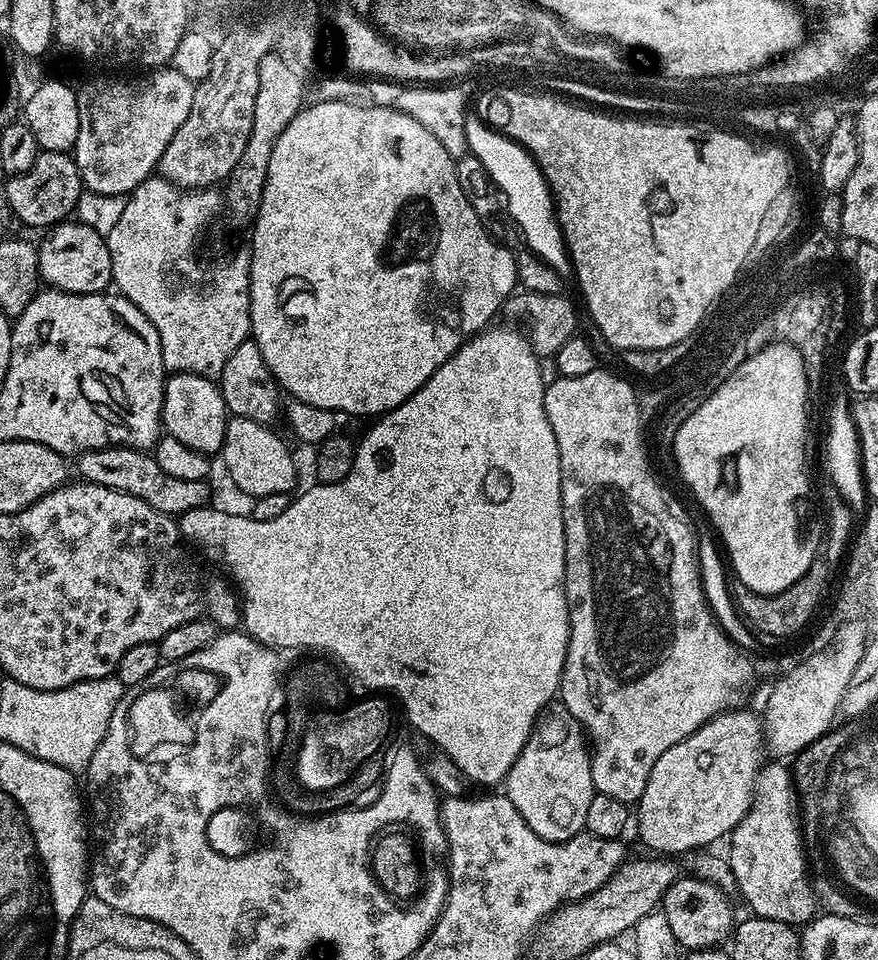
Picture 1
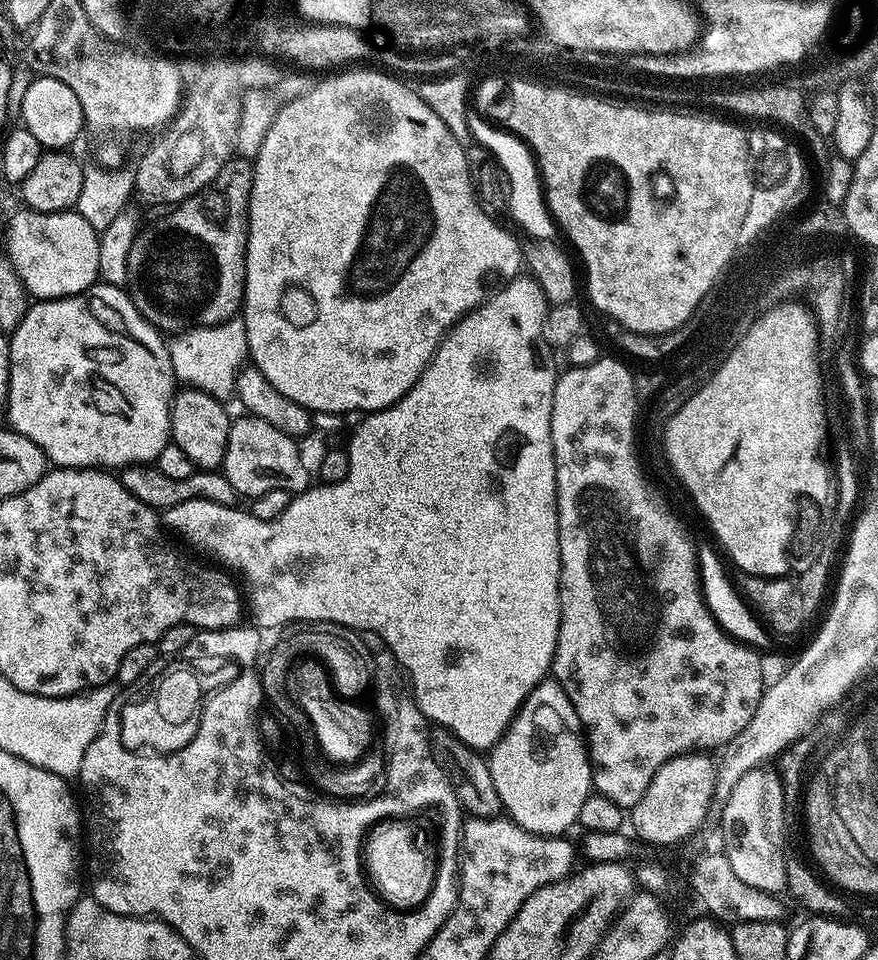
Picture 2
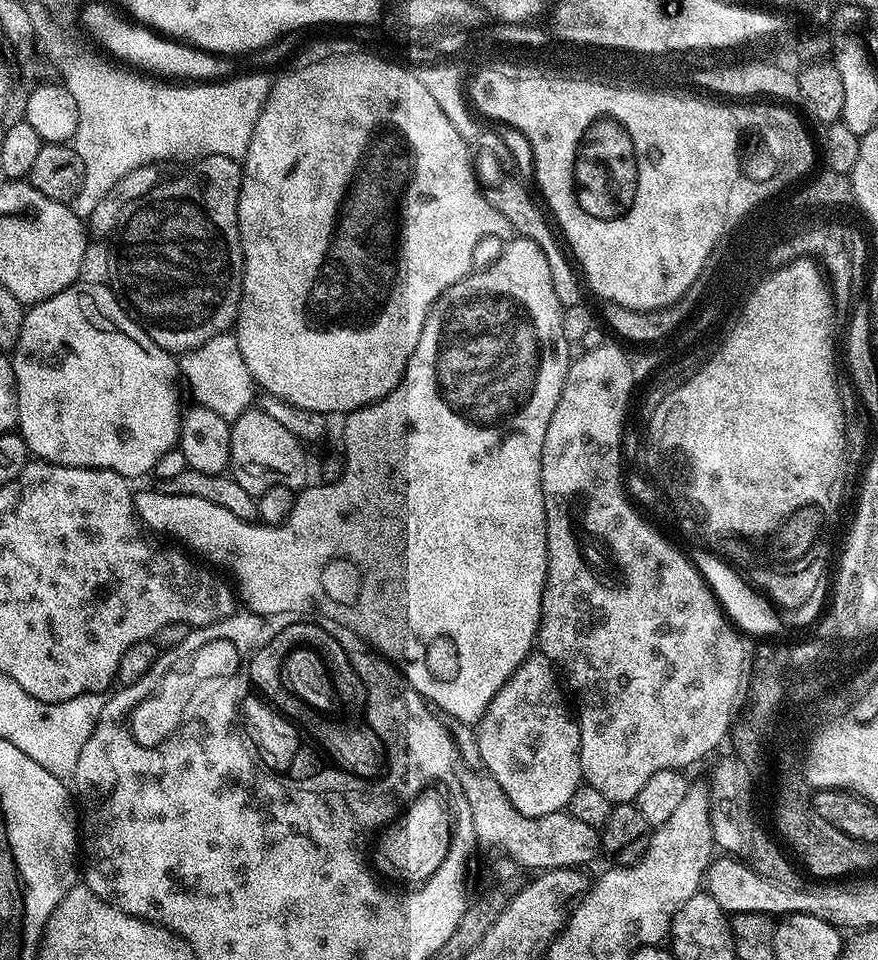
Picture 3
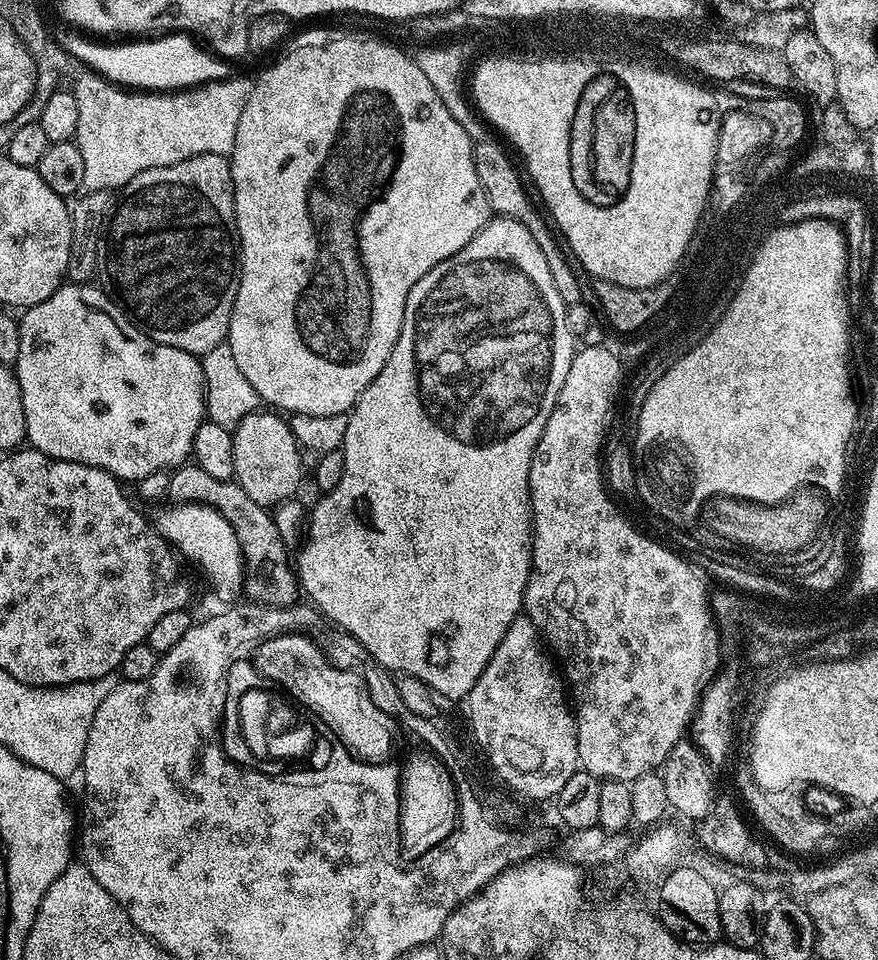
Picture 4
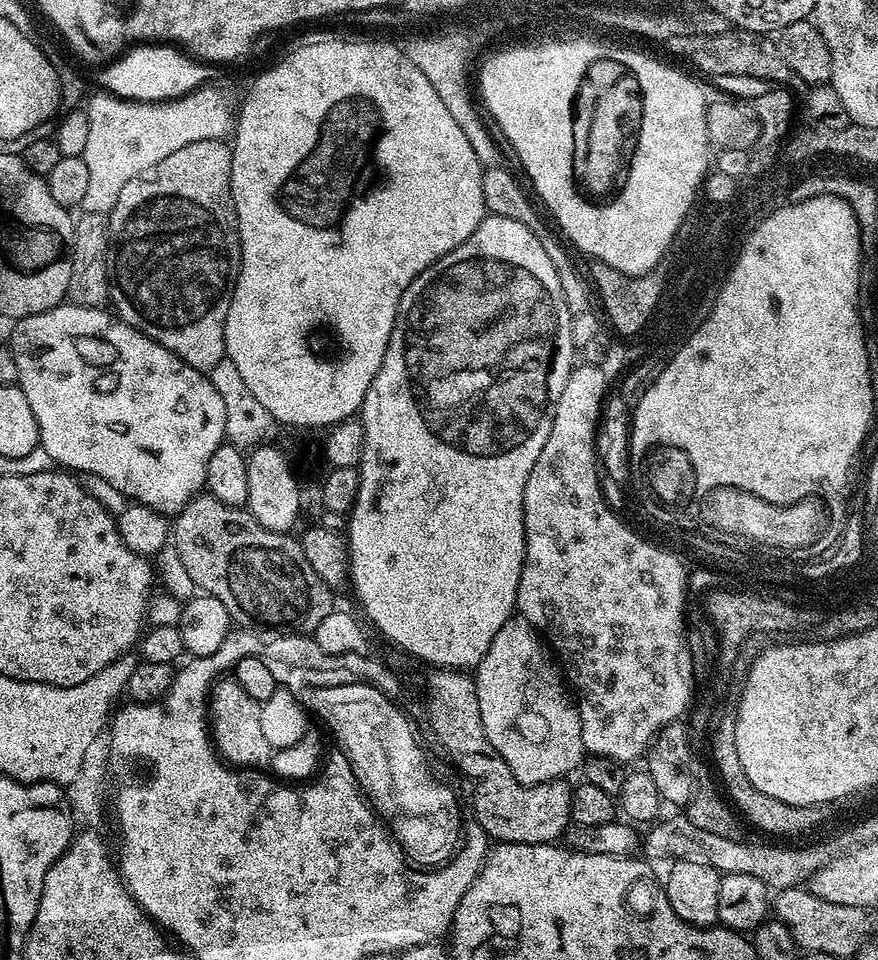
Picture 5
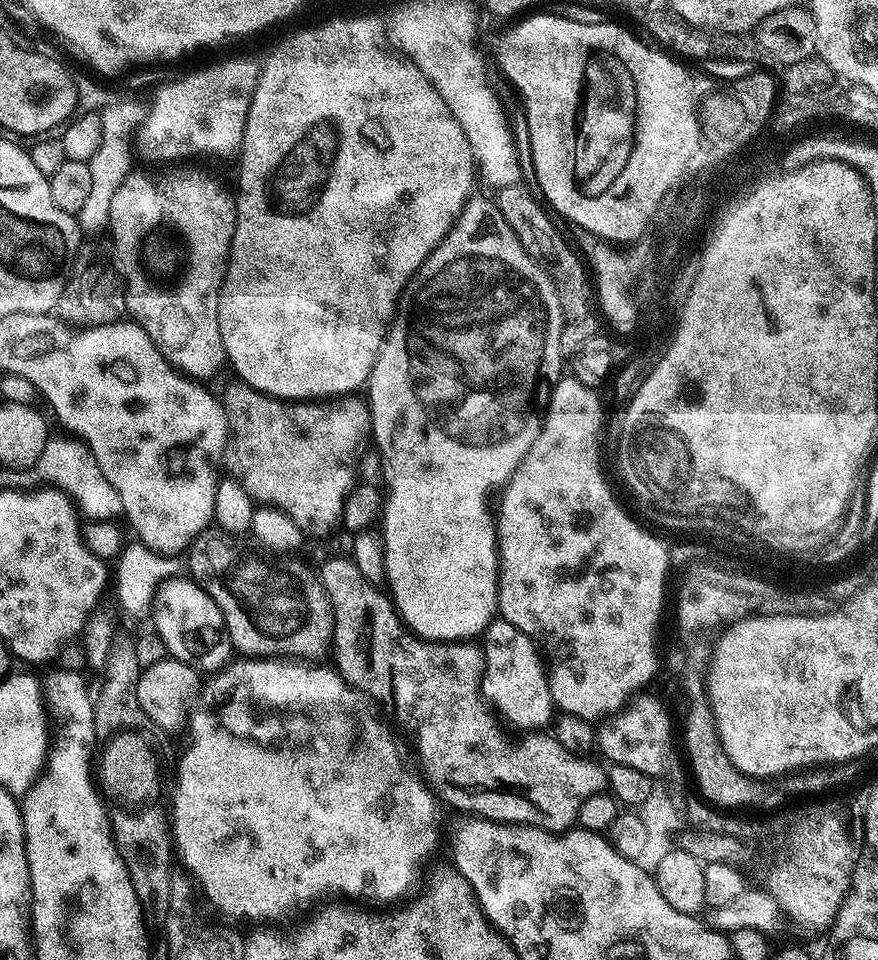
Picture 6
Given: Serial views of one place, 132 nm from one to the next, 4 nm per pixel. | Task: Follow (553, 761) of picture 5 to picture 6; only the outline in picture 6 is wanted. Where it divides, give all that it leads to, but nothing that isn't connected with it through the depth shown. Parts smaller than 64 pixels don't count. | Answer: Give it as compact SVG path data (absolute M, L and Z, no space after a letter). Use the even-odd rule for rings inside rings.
M494 618L482 633L482 651L484 653L484 671L482 673L482 691L493 709L505 721L517 724L520 730L540 730L544 723L554 716L554 705L548 674L542 653L536 643L518 626L502 618Z

